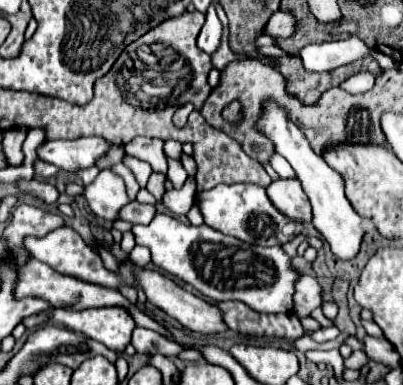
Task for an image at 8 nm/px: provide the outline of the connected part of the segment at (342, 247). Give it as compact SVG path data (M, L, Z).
M272 99L262 101L262 115L256 121L256 129L268 137L276 149L296 171L298 181L302 183L304 193L310 199L312 205L312 223L314 227L324 235L324 239L330 243L332 253L340 259L352 259L362 243L364 237L364 227L362 227L362 217L354 211L350 201L344 195L344 181L338 171L334 171L308 143L306 135L298 129L294 121L290 121L288 113L284 107L280 107Z

